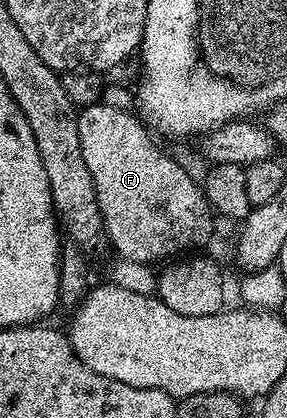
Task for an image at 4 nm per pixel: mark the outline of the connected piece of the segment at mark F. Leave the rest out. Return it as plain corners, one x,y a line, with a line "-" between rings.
94,104
78,113
77,123
79,148
83,148
87,172
91,172
95,196
99,200
99,212
105,221
105,237
108,245
117,249
118,259
146,264
164,263
174,256
184,255
184,250
203,245
212,236
215,214
198,179
196,182
171,155
164,154
153,143
153,136
136,113

